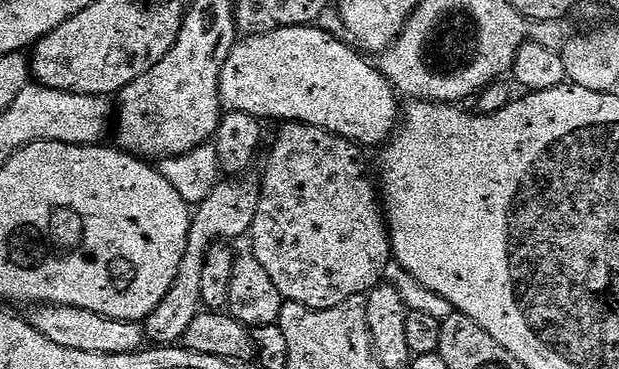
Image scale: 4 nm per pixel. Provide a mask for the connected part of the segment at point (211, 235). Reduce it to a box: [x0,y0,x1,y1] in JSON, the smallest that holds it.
[145,178,259,346]

